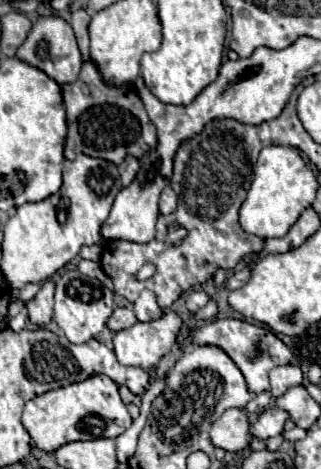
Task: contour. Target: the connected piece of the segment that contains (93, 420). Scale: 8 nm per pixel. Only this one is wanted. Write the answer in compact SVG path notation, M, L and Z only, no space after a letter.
M96 375L82 383L72 383L68 387L60 387L60 389L54 389L54 391L48 391L48 393L42 393L42 395L30 399L22 413L22 425L30 433L36 449L40 449L42 453L54 453L72 441L92 441L92 439L100 439L100 437L114 439L132 425L132 417L118 395L118 385L108 377Z

